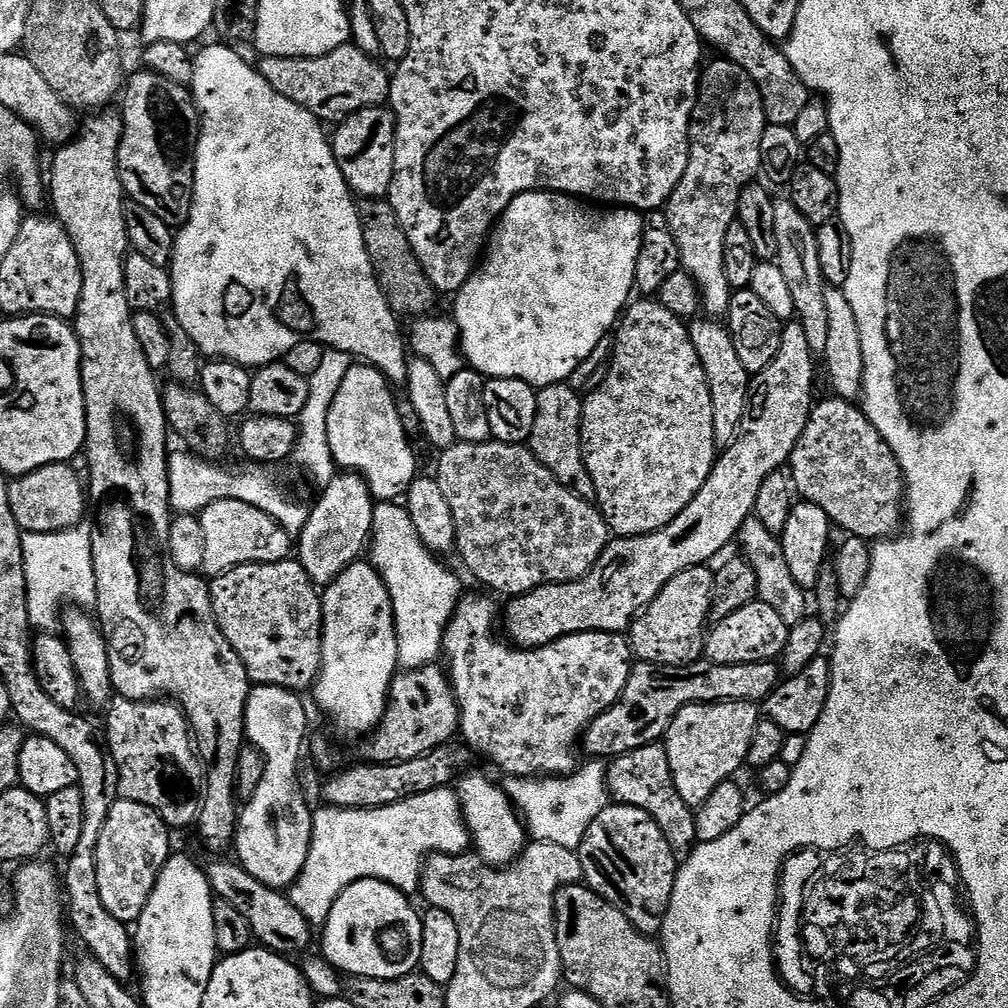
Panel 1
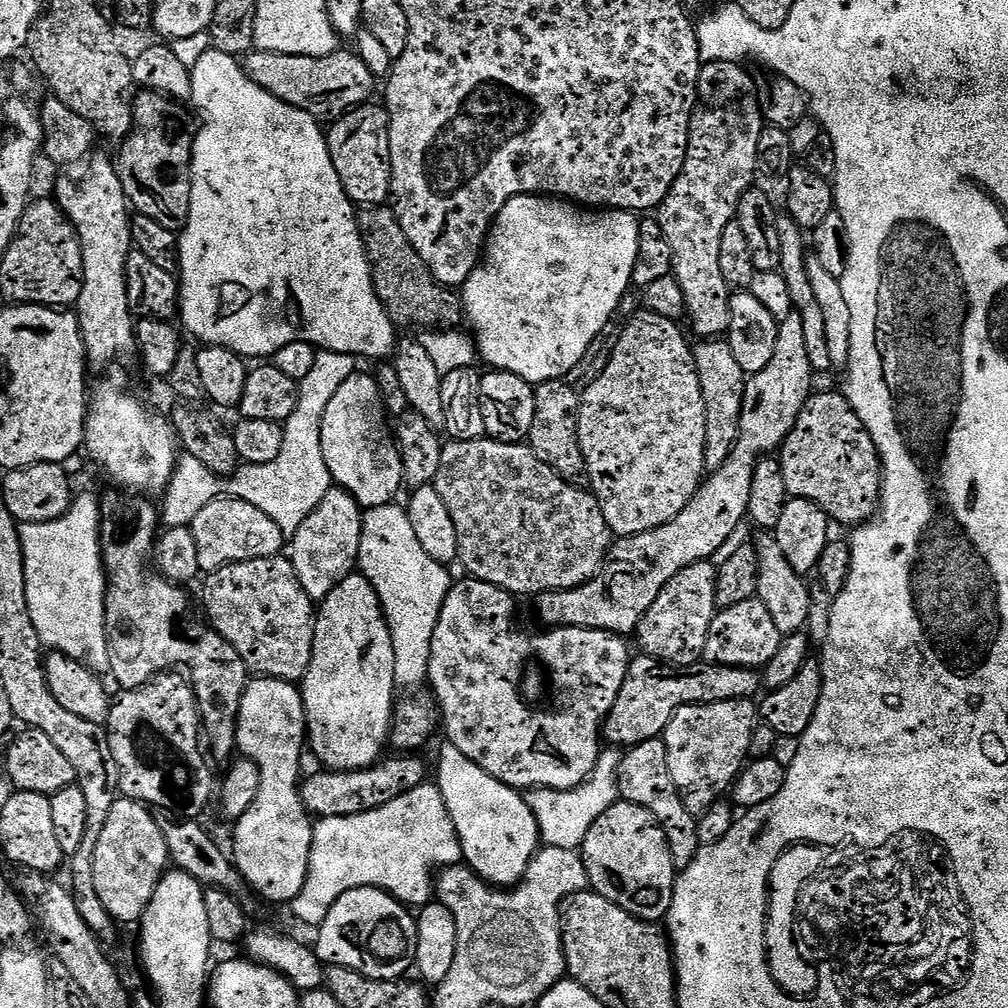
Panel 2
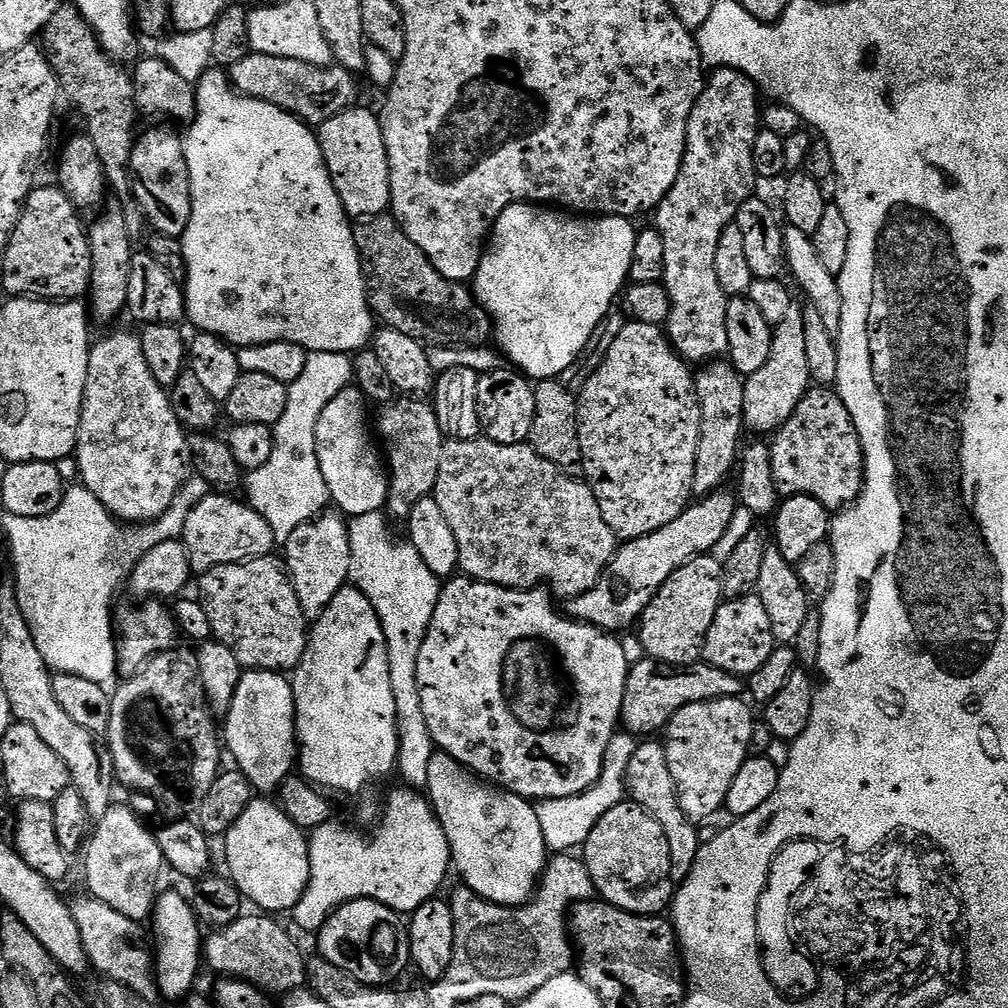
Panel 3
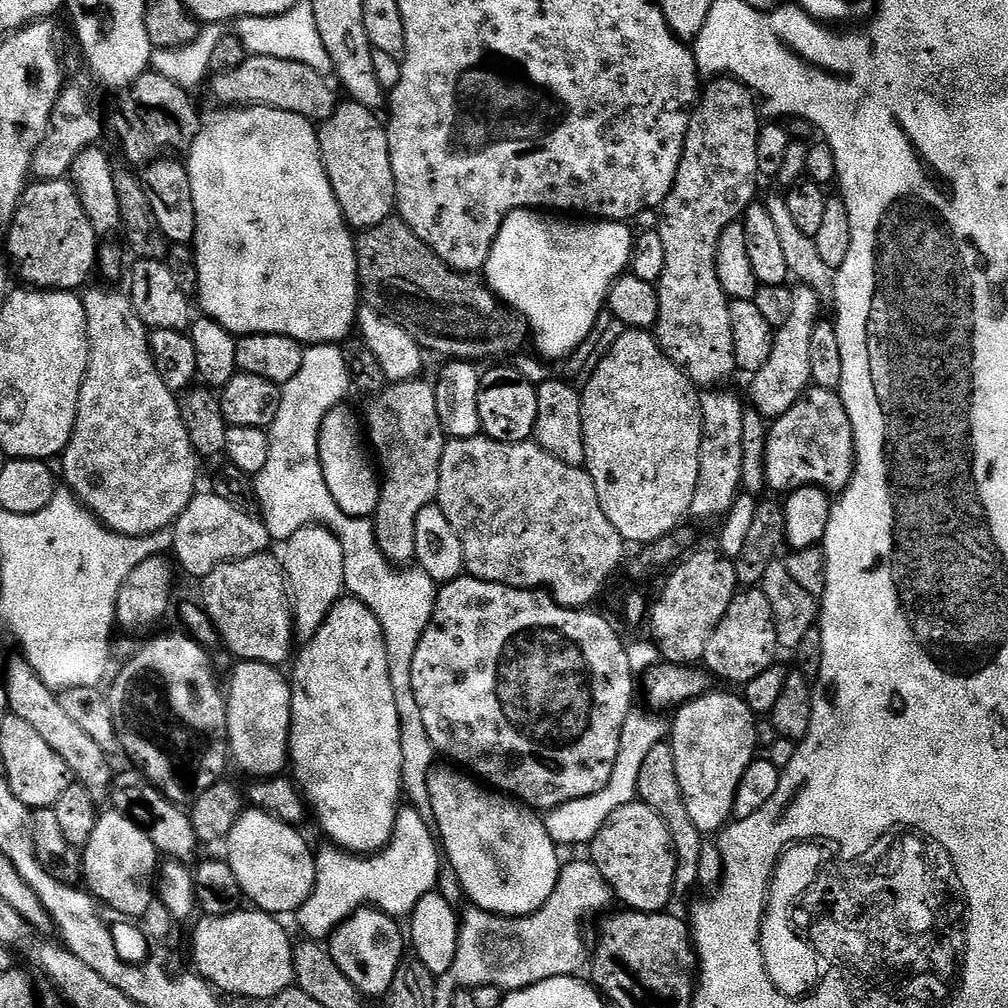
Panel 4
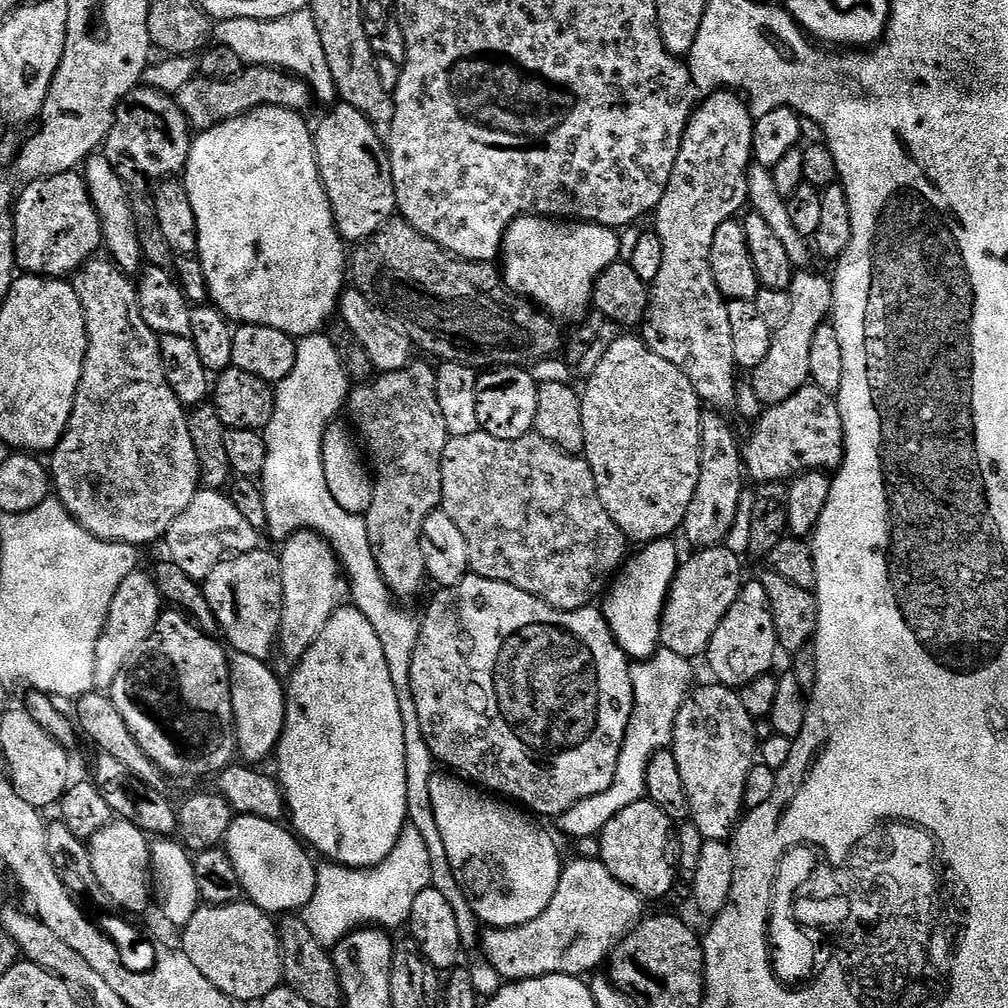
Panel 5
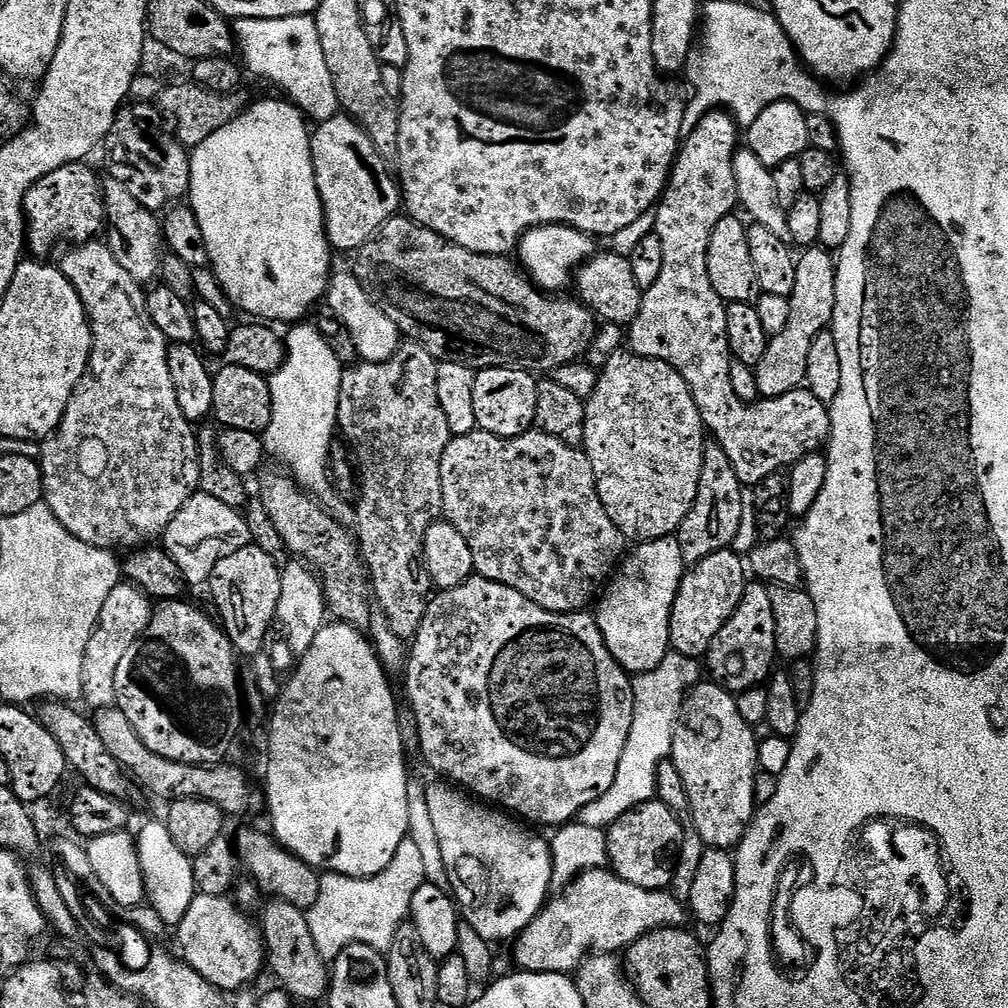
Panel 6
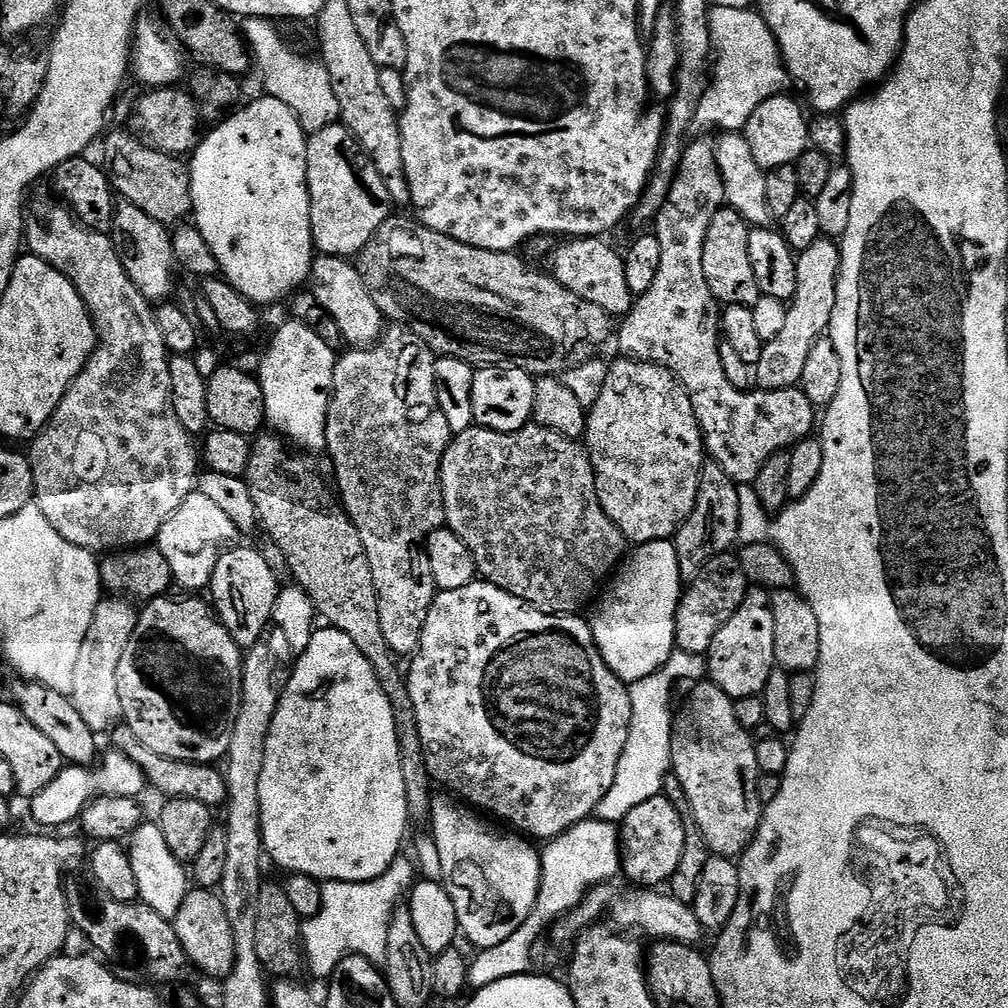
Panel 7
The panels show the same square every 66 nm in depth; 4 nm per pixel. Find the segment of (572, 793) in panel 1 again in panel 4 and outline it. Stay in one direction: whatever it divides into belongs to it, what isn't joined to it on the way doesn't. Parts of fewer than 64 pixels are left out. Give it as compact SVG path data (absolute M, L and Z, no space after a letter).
M652 710L643 711L632 711L622 726L622 738L618 742L618 758L614 766L614 774L610 774L610 782L606 782L606 786L598 790L598 794L590 794L586 798L559 804L557 808L551 809L543 817L546 830L549 831L550 838L557 846L564 846L564 844L591 845L598 830L606 826L610 814L614 814L614 810L633 803L637 799L638 774L642 774L642 762L646 762L646 754L650 754L654 746L665 743L670 732L666 720L664 724L663 718L660 717L663 715Z

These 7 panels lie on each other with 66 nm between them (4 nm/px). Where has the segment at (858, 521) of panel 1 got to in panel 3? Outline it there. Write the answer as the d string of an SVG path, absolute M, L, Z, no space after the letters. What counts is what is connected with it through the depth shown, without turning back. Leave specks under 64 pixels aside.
M828 386L809 387L802 402L798 402L798 410L794 410L794 414L771 437L770 447L774 478L781 497L809 496L822 502L822 506L826 506L832 514L855 505L864 488L864 447L860 444L860 435L850 410L846 410L839 392Z

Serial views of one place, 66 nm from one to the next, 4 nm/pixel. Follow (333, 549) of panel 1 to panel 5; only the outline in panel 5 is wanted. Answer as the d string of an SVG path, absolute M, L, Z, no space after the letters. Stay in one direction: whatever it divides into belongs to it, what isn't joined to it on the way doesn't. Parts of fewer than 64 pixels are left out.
M308 529L293 531L280 550L280 573L283 586L283 618L280 620L280 644L299 658L325 629L335 612L340 579L339 561L327 540Z

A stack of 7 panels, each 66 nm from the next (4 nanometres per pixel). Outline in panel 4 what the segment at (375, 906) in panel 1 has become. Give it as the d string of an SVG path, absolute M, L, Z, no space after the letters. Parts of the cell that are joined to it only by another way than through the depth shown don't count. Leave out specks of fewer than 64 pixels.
M365 906L344 920L329 937L328 949L331 957L342 970L342 974L365 997L387 997L391 993L394 974L406 952L405 933L396 924L399 923L381 910Z

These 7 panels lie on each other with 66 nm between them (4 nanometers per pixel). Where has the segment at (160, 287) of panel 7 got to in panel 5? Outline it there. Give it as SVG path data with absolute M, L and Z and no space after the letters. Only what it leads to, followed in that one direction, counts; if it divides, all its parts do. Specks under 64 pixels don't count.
M93 154L84 161L82 175L90 198L94 202L94 210L100 219L102 226L103 247L108 248L107 255L117 268L129 274L136 274L141 271L145 258L142 250L142 243L139 242L138 226L135 224L134 214L131 212L132 201L130 199L129 185L114 170L114 166L108 157L103 154Z

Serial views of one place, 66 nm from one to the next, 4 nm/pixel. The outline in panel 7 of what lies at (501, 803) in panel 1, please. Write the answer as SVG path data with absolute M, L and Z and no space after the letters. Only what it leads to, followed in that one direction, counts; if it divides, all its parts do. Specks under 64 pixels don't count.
M437 795L433 799L428 821L430 827L432 826L430 834L441 857L442 883L454 904L461 935L465 935L467 940L477 947L476 949L484 951L501 945L510 938L533 912L541 880L541 853L525 837L507 831L499 833L488 826L482 820L484 818L473 809L449 795L443 795Z

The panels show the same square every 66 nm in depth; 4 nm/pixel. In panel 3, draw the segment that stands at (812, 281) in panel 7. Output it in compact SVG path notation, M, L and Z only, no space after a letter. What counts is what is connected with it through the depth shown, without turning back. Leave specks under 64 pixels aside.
M793 302L786 318L774 326L770 358L766 366L744 381L744 423L756 434L775 433L798 410L798 402L808 392L812 379L806 362L806 322L804 308Z

